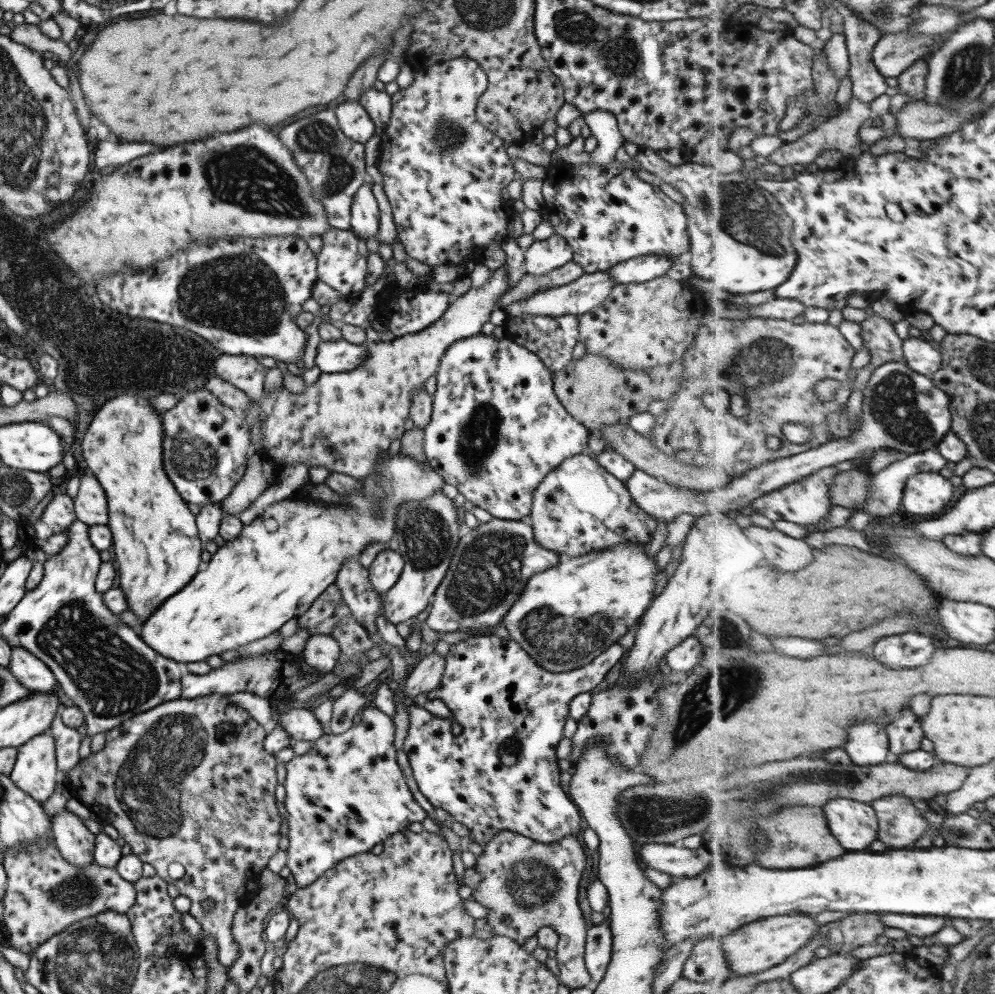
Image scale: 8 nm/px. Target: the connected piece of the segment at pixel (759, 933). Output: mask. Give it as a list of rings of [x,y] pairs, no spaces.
[[[799,913],[759,919],[735,930],[730,936],[721,938],[729,966],[732,966],[733,977],[761,974],[773,966],[783,964],[808,945],[819,928],[814,915]]]

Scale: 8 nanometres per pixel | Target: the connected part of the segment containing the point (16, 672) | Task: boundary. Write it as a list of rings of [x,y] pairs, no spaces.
[[[18,646],[10,647],[9,670],[17,678],[17,682],[31,693],[47,692],[56,689],[56,680],[49,671],[31,652]]]

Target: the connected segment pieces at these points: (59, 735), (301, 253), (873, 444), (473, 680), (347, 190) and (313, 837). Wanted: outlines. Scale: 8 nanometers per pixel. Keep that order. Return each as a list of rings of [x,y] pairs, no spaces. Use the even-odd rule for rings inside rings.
[[[58,713],[51,720],[49,733],[54,740],[57,770],[65,774],[80,759],[78,752],[82,737],[77,729],[65,726]]]
[[[267,236],[266,239],[259,238],[259,240],[253,240],[253,238],[225,240],[223,238],[223,240],[211,242],[207,246],[191,246],[191,250],[187,254],[175,254],[175,258],[169,258],[167,262],[165,260],[153,262],[153,266],[149,270],[143,270],[141,274],[117,274],[117,276],[111,276],[111,278],[99,282],[95,292],[101,303],[109,306],[112,311],[127,314],[127,316],[133,316],[133,318],[147,318],[147,320],[165,322],[165,324],[171,324],[171,326],[181,326],[181,328],[187,328],[187,330],[199,334],[199,336],[209,341],[211,346],[215,346],[222,353],[249,355],[252,357],[269,356],[269,358],[281,360],[281,362],[286,363],[288,367],[294,370],[295,362],[299,362],[303,358],[303,350],[305,350],[305,342],[307,342],[304,329],[295,324],[295,316],[302,311],[301,304],[310,296],[311,286],[316,281],[316,274],[316,257],[309,250],[303,238],[297,238],[297,236]]]
[[[904,360],[879,366],[863,394],[862,422],[851,437],[829,441],[820,448],[753,468],[741,476],[733,476],[731,482],[721,490],[697,492],[669,486],[669,483],[637,469],[623,481],[625,488],[633,504],[649,514],[655,523],[667,524],[683,513],[696,517],[706,513],[731,513],[738,516],[744,514],[756,498],[803,480],[822,468],[834,467],[846,460],[861,459],[881,449],[899,450],[908,455],[936,450],[947,433],[952,432],[950,396],[934,384],[932,377],[919,374]]]
[[[490,634],[471,635],[465,639],[461,639],[461,641],[456,644],[449,645],[447,654],[443,657],[444,671],[440,678],[439,686],[437,686],[435,690],[426,693],[426,698],[427,700],[435,700],[435,698],[437,698],[437,700],[441,700],[441,702],[447,706],[453,720],[461,727],[459,734],[454,736],[451,733],[451,720],[431,715],[431,713],[423,709],[423,707],[415,706],[412,698],[407,696],[405,692],[403,692],[401,698],[401,703],[407,707],[407,713],[409,713],[409,726],[407,727],[407,735],[402,744],[402,751],[405,752],[407,756],[411,774],[419,792],[421,792],[427,802],[432,804],[433,807],[445,810],[447,814],[450,814],[454,818],[455,822],[461,822],[463,826],[466,826],[471,836],[473,836],[475,844],[487,844],[497,832],[503,832],[503,830],[509,830],[509,832],[527,836],[527,838],[531,838],[531,840],[535,840],[535,842],[543,842],[543,844],[553,844],[553,842],[557,842],[557,840],[563,836],[580,836],[579,822],[581,822],[581,815],[575,803],[571,802],[564,787],[559,783],[558,778],[560,771],[557,767],[558,759],[555,757],[555,746],[557,746],[557,742],[563,738],[563,726],[568,717],[568,704],[571,702],[571,699],[577,696],[577,694],[583,694],[583,692],[593,690],[593,688],[603,680],[603,676],[607,674],[607,671],[621,658],[623,652],[623,647],[618,643],[611,644],[609,648],[605,648],[601,654],[598,654],[596,658],[586,666],[568,671],[548,671],[535,664],[530,656],[519,647],[519,644],[509,637],[498,638]]]
[[[333,108],[323,109],[313,116],[305,116],[297,122],[287,124],[279,130],[279,140],[291,150],[293,161],[307,178],[311,197],[323,205],[327,224],[335,229],[350,230],[352,196],[359,186],[371,183],[365,172],[363,143],[355,142],[343,134]]]
[[[365,706],[365,709],[360,711],[360,721],[357,724],[351,725],[345,732],[341,734],[323,733],[323,736],[314,741],[311,749],[307,753],[295,755],[289,762],[284,764],[286,768],[285,780],[283,782],[284,793],[283,804],[287,811],[287,825],[288,832],[287,838],[289,840],[288,847],[286,848],[286,867],[291,871],[290,881],[292,888],[304,888],[314,882],[317,878],[321,877],[323,872],[326,872],[331,867],[337,865],[344,858],[353,856],[355,854],[364,853],[369,851],[373,845],[379,844],[385,840],[389,835],[403,830],[411,822],[422,822],[427,818],[425,810],[413,799],[411,792],[407,785],[401,771],[398,769],[395,760],[395,747],[393,746],[393,737],[395,728],[393,728],[392,718],[379,711],[375,706]]]

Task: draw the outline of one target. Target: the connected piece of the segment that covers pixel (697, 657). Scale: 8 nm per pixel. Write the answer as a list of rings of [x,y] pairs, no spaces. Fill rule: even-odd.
[[[687,636],[685,640],[673,646],[664,656],[663,663],[671,671],[681,672],[692,670],[706,655],[705,648],[694,636]]]

